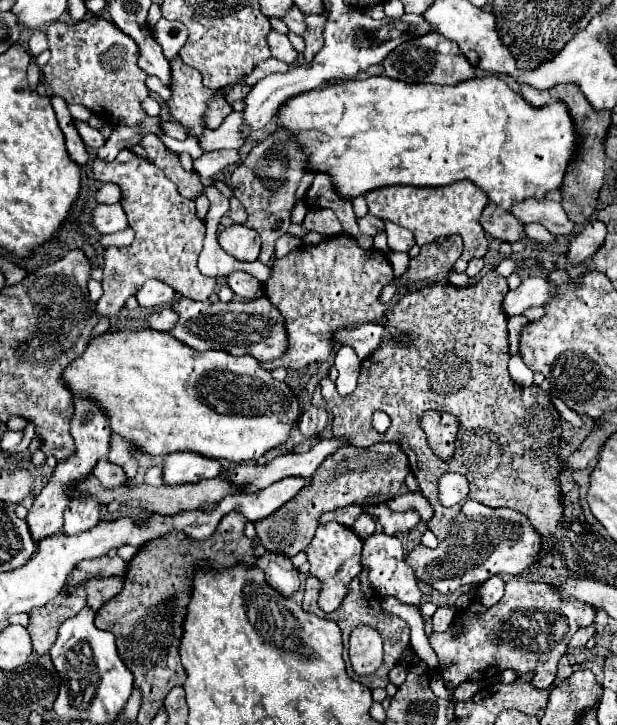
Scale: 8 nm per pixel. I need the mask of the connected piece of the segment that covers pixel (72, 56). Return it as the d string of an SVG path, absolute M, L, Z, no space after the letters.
M90 16L88 20L80 20L74 24L52 22L46 28L46 34L48 34L52 58L44 66L44 82L48 84L50 92L62 96L68 104L86 106L90 112L94 112L102 122L106 122L110 126L120 126L120 124L138 126L146 118L146 112L142 110L140 102L144 98L148 98L150 94L144 86L146 72L142 72L136 64L138 62L138 46L136 46L136 42L132 42L132 38L128 38L120 28L116 28L104 16Z

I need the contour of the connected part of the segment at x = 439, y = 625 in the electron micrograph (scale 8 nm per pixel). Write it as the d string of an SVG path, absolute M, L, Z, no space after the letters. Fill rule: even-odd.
M438 608L434 618L432 618L432 630L434 632L446 632L452 618L454 618L454 614L456 614L454 608Z

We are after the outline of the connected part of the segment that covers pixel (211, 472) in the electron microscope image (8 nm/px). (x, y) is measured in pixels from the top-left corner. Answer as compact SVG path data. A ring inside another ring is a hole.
M174 452L164 456L162 480L164 484L196 484L198 480L216 478L222 472L218 460L204 458L192 452Z

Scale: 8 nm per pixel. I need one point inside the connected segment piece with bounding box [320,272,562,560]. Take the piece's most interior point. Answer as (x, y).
(457, 361)

